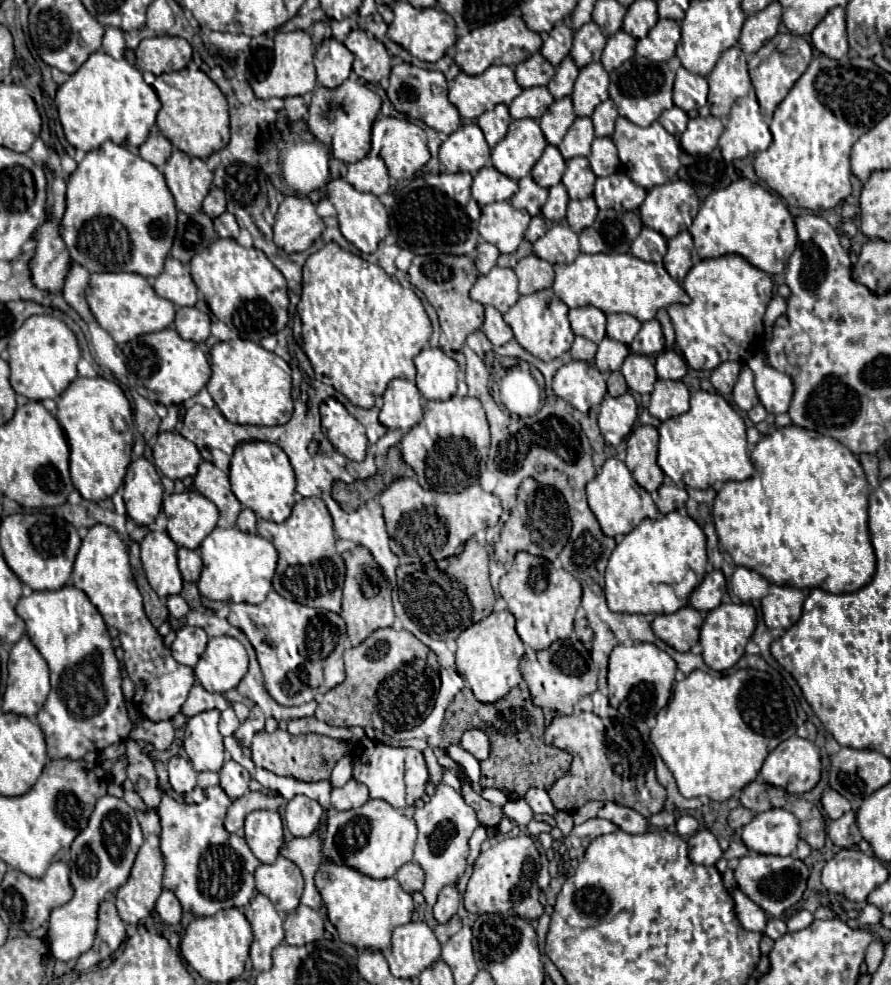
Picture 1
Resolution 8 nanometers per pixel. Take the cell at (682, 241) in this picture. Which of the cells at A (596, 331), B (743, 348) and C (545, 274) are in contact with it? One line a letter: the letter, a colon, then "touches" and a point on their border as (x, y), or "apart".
A: apart
B: touches (688, 272)
C: apart

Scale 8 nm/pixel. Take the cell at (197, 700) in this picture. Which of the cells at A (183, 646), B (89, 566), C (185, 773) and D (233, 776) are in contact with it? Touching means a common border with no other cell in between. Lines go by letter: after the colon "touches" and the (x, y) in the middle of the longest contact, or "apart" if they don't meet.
A: apart
B: touches (186, 698)
C: apart
D: apart

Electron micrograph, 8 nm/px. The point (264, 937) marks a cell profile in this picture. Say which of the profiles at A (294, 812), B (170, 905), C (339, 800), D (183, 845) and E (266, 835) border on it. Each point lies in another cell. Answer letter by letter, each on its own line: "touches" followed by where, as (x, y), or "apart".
A: apart
B: apart
C: apart
D: touches (251, 900)
E: apart

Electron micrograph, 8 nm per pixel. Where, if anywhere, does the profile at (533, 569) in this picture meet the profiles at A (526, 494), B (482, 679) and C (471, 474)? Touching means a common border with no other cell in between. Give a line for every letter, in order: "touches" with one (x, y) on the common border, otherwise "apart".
A: touches (533, 554)
B: touches (516, 629)
C: apart

